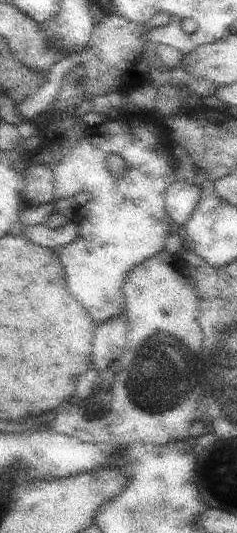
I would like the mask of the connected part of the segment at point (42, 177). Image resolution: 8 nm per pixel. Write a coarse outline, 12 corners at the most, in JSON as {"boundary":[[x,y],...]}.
{"boundary":[[46,165],[25,172],[21,197],[28,204],[52,202],[55,176]]}

